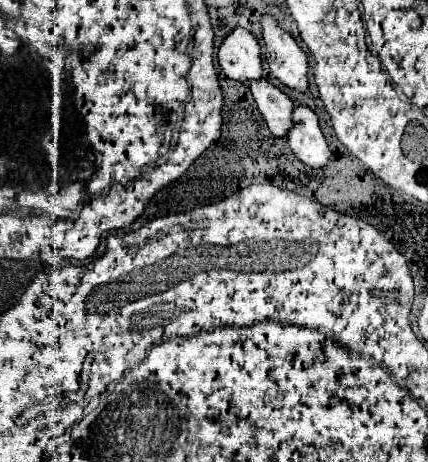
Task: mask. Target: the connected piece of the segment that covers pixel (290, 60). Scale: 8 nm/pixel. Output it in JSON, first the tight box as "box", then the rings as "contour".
{"box":[260,16,308,92],"contour":[[[260,16],[262,38],[266,48],[266,60],[270,72],[284,84],[294,90],[306,92],[308,88],[308,58],[306,52],[296,44],[294,36],[280,28],[274,16]]]}

